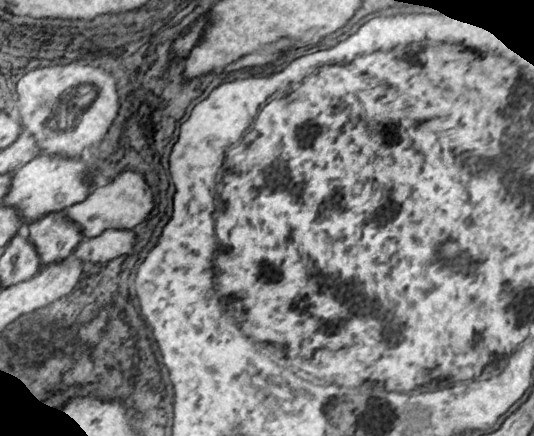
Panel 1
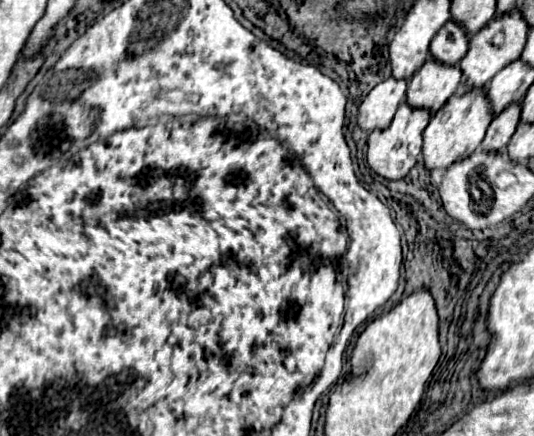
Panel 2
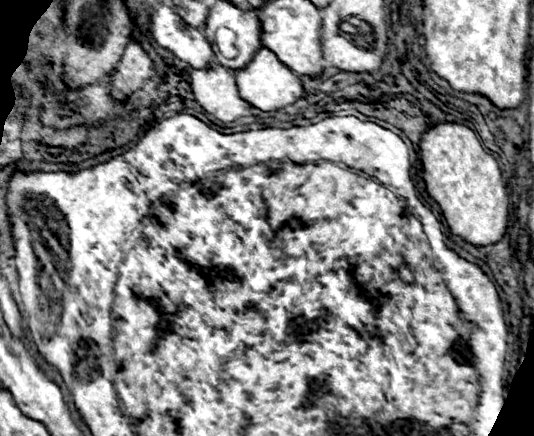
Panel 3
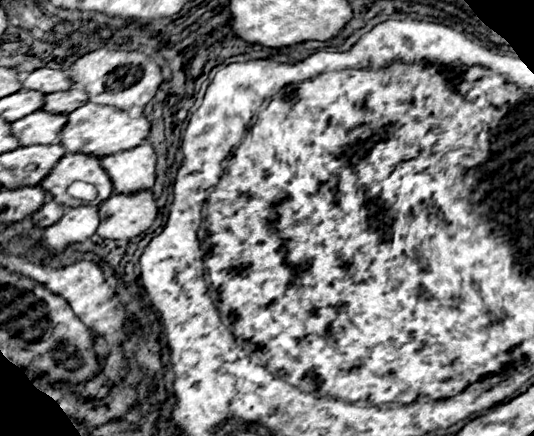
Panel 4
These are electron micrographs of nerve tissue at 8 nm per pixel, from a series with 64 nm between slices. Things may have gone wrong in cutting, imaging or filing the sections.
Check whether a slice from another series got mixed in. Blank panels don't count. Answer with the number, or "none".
none

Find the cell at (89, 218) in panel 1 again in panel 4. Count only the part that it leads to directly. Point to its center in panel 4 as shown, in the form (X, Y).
(131, 169)

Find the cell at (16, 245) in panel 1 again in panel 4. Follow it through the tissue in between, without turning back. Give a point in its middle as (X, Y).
(51, 211)

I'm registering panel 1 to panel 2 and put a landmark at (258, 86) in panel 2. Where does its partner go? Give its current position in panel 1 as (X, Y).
(196, 331)

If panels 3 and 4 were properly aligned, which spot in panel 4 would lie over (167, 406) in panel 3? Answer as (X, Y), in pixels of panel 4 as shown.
(420, 364)

